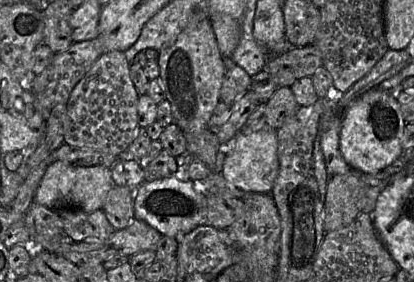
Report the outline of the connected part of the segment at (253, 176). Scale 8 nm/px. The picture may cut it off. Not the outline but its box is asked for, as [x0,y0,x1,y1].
[223,126,279,194]

